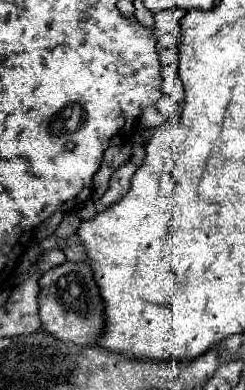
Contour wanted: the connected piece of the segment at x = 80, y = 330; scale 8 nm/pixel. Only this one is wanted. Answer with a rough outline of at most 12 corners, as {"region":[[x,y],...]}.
{"region":[[87,262],[39,278],[39,318],[63,342],[95,346],[103,302]]}

